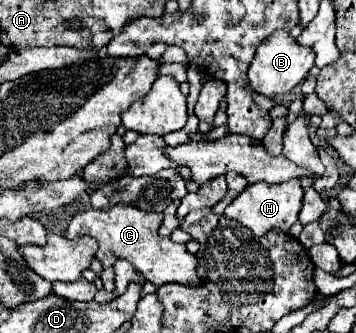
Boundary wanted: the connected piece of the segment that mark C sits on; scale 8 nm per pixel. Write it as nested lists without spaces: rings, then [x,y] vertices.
[[[112,205],[108,209],[86,209],[78,215],[72,217],[68,223],[68,229],[64,231],[64,237],[76,237],[76,235],[90,235],[98,241],[98,253],[96,259],[102,263],[102,283],[106,291],[114,289],[114,259],[122,257],[134,265],[136,271],[140,271],[148,281],[154,285],[164,285],[164,283],[184,283],[184,285],[198,285],[198,275],[196,275],[196,257],[186,251],[186,245],[174,243],[170,239],[164,239],[158,235],[158,227],[162,221],[162,213],[154,211],[142,211],[134,205]]]

